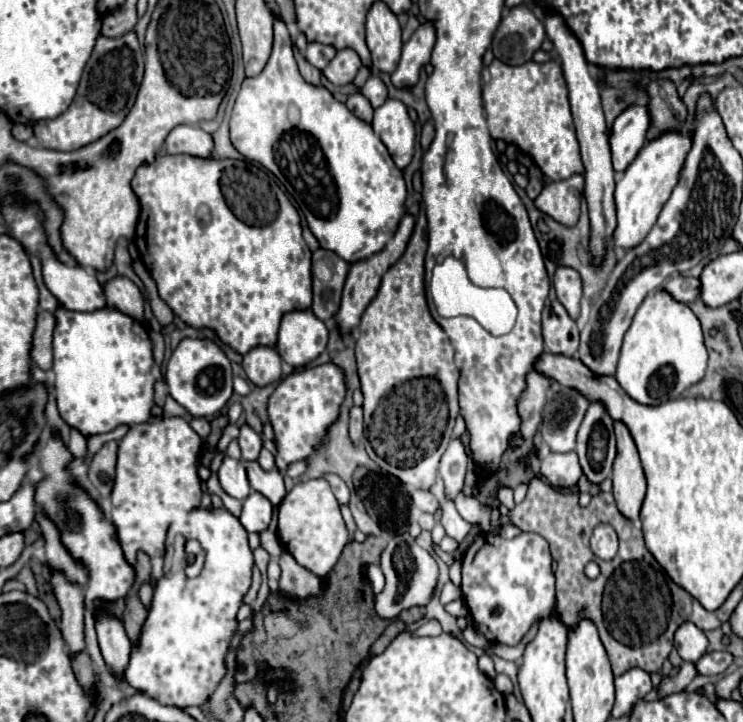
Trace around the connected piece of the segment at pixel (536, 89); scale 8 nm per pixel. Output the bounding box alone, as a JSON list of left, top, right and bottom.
[483,60,583,180]

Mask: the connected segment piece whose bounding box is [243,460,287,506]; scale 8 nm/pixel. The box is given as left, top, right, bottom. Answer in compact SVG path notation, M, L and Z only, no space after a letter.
M243 460L243 466L247 470L247 480L249 480L249 486L257 492L261 492L265 498L269 498L269 502L273 506L279 506L283 496L285 496L285 484L283 484L283 476L279 474L277 468L273 470L261 470L259 462L249 462L249 460Z

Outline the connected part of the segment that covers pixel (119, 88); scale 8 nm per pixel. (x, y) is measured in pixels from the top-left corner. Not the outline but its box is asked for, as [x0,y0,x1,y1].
[33,32,143,150]

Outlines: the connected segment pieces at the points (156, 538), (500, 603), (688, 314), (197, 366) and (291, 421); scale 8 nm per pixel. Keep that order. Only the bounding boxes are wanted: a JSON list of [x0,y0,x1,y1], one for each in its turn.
[[108,418,203,562],[461,532,555,646],[615,290,707,406],[165,338,233,416],[269,364,345,472]]

